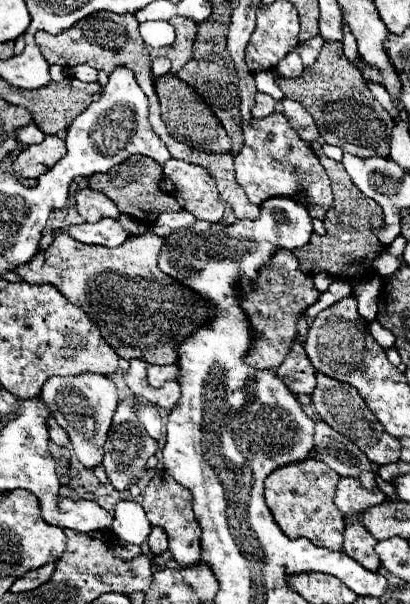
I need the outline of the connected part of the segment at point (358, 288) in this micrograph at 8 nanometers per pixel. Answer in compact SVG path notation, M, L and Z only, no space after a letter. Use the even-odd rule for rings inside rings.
M374 276L374 278L368 278L368 280L362 280L354 286L354 296L358 300L358 312L364 320L372 322L376 318L376 312L378 312L378 296L380 296L380 278Z

